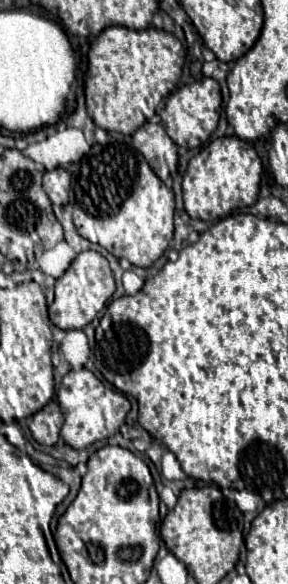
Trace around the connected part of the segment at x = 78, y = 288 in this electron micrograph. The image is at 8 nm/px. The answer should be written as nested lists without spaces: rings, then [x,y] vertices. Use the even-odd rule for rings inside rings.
[[[92,249],[82,251],[72,261],[68,271],[60,279],[56,279],[56,299],[48,307],[50,319],[56,327],[60,327],[64,331],[82,329],[98,315],[98,311],[104,309],[104,305],[114,295],[114,291],[116,291],[114,275],[110,271],[108,261],[98,251],[92,251]]]

